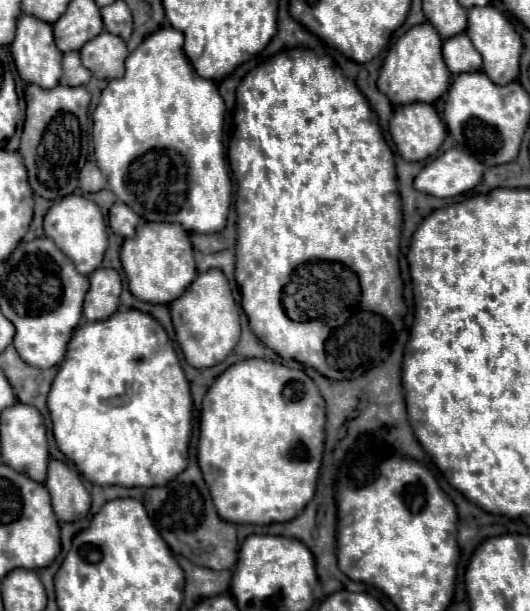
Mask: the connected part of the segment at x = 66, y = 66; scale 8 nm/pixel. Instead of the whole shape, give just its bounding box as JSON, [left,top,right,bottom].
[62,51,92,87]

